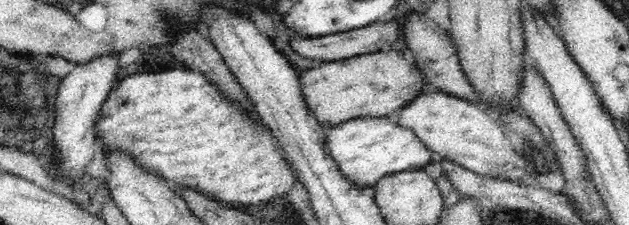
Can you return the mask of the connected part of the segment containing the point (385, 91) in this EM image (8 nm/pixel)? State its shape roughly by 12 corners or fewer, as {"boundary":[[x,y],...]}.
{"boundary":[[369,52],[299,75],[332,127],[393,117],[428,88],[403,53]]}

